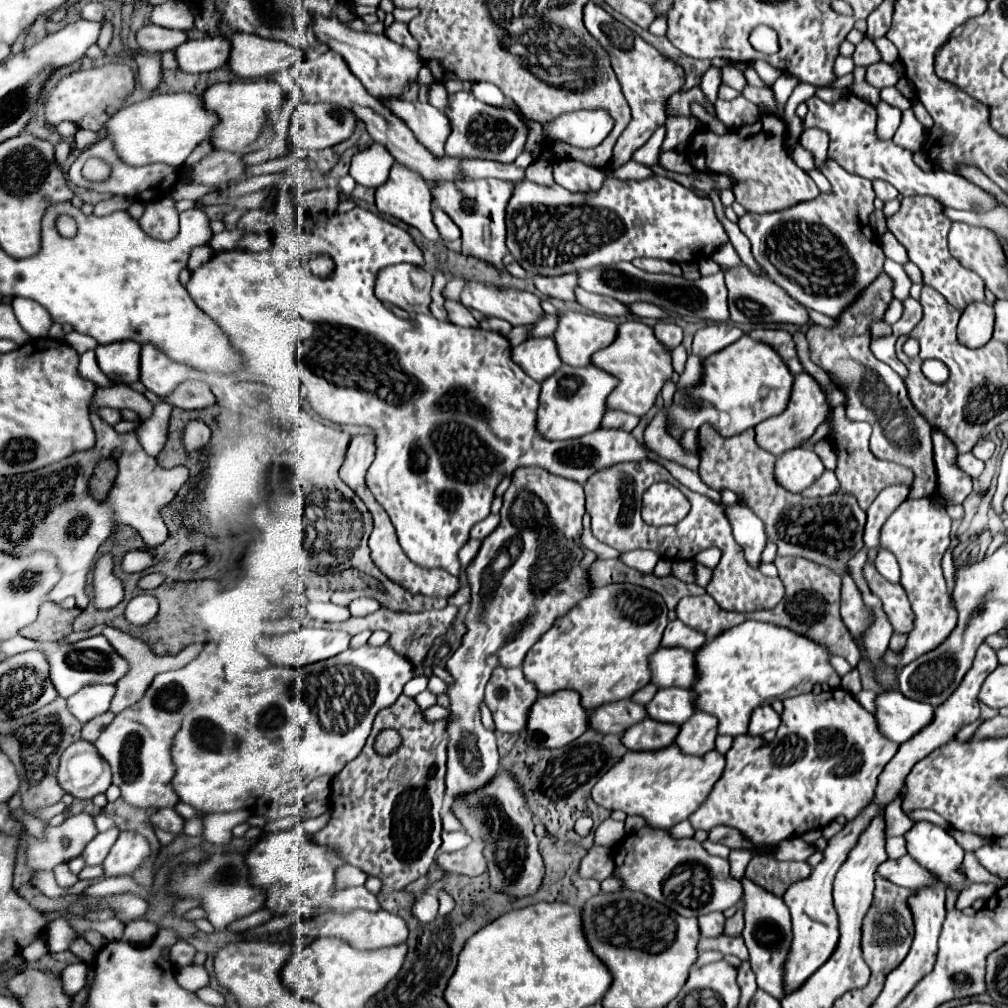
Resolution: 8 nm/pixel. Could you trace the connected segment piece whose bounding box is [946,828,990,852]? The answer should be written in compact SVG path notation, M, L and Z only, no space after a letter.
M948 828L946 832L952 834L952 838L954 838L966 852L972 852L972 850L978 850L980 846L984 846L984 844L990 844L988 838L982 838L982 836L978 836L978 834L958 832L958 830L954 830L954 828Z

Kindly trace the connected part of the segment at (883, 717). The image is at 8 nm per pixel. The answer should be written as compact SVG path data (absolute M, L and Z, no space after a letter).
M890 690L876 696L874 716L878 732L896 744L902 744L932 720L934 708L910 700L898 690Z

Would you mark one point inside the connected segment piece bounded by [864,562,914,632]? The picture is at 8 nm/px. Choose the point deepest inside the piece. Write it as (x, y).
(895, 604)

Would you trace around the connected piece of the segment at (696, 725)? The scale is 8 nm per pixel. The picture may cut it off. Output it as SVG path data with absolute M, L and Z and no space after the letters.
M696 710L690 720L686 720L680 726L680 734L676 736L676 744L684 754L694 754L694 756L704 756L706 752L714 750L714 740L716 740L716 720L706 714Z

